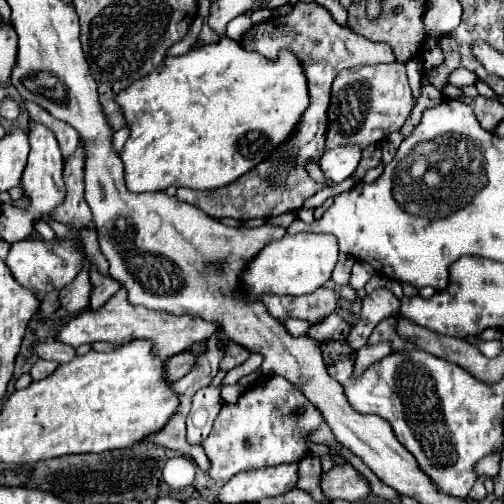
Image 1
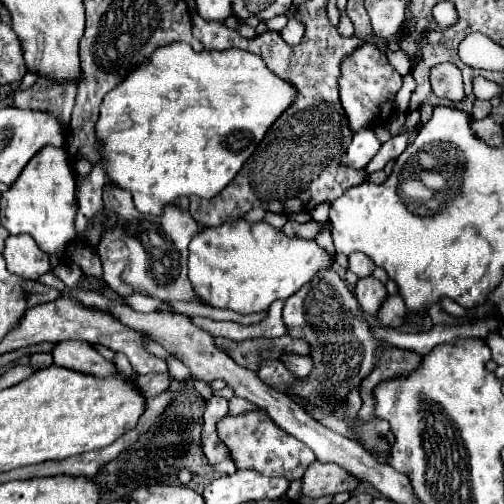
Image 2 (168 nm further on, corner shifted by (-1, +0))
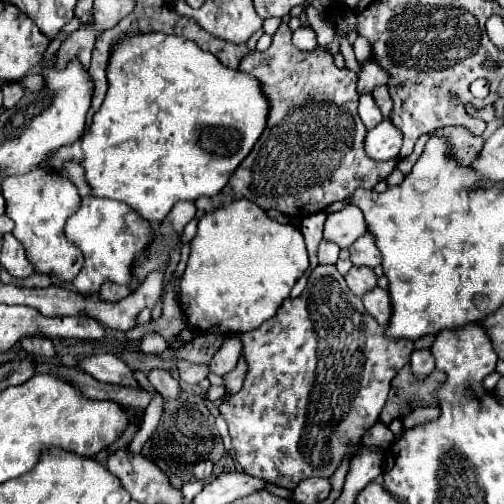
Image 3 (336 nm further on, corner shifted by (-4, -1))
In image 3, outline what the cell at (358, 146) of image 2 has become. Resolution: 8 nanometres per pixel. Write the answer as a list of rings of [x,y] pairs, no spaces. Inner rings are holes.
[[[384,119],[380,125],[370,129],[364,139],[364,151],[374,161],[396,159],[400,147],[402,147],[400,131],[388,119]]]

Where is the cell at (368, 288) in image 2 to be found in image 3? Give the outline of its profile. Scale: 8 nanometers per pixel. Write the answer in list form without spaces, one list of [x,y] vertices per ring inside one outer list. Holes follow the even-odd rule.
[[[352,267],[352,269],[348,271],[348,275],[346,275],[348,287],[350,287],[352,293],[358,295],[358,297],[364,297],[368,291],[372,291],[374,287],[378,287],[376,281],[378,281],[378,279],[376,279],[374,271],[368,269],[368,267]]]

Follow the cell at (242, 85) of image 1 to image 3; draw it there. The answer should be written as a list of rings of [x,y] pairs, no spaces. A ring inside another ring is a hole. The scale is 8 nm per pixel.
[[[150,33],[150,35],[140,35],[134,37],[132,41],[124,41],[124,45],[120,45],[120,49],[116,49],[116,55],[112,55],[112,61],[108,65],[108,93],[106,99],[102,103],[102,107],[96,111],[94,121],[92,121],[92,129],[88,133],[84,133],[76,145],[70,145],[68,149],[60,149],[60,153],[56,153],[56,157],[52,157],[52,161],[48,163],[54,171],[64,173],[62,169],[62,161],[64,157],[76,157],[84,169],[86,169],[86,177],[88,183],[92,183],[92,191],[96,197],[108,197],[108,199],[116,199],[122,201],[126,205],[130,205],[136,213],[140,213],[146,221],[158,221],[162,223],[168,213],[172,211],[176,201],[196,201],[198,197],[214,197],[222,191],[222,187],[228,183],[230,175],[236,171],[236,167],[244,161],[244,157],[252,151],[254,143],[258,141],[260,133],[264,131],[266,125],[266,117],[268,117],[268,97],[262,91],[262,85],[258,79],[254,79],[248,73],[242,73],[238,69],[230,69],[226,65],[222,65],[212,53],[202,51],[200,47],[196,47],[192,41],[184,39],[184,37],[170,37],[164,33]]]

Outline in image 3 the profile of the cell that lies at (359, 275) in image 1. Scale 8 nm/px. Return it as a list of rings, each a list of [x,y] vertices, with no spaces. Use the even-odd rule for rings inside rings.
[[[366,233],[358,241],[354,241],[354,245],[350,247],[350,261],[356,267],[370,267],[370,269],[380,265],[382,257],[380,257],[380,251],[376,249],[374,237],[370,233]]]

